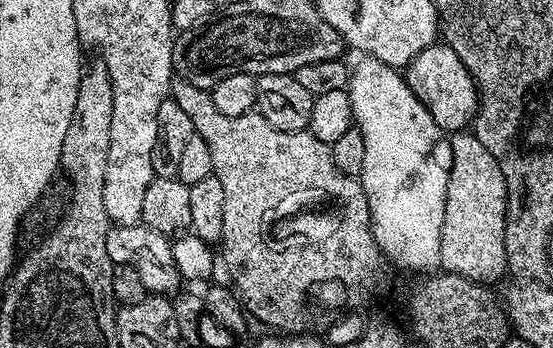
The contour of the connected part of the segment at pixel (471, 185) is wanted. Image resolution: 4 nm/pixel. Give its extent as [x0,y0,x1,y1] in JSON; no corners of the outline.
[440,131,507,286]

